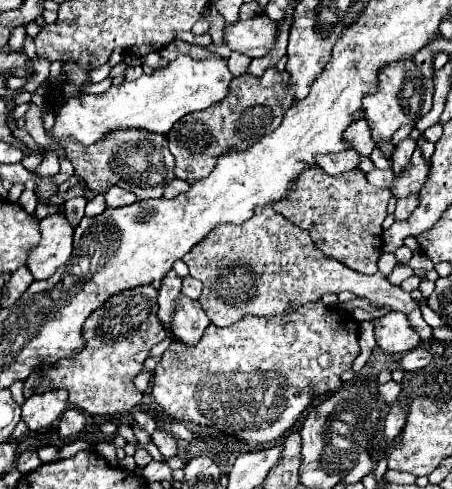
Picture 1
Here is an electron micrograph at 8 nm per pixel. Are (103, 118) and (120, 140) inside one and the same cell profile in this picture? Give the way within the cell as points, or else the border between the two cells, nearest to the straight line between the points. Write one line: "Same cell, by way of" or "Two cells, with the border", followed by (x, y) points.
Two cells, with the border (70, 139), (73, 138), (84, 146), (91, 146), (96, 144), (98, 140), (108, 136), (110, 132), (121, 129), (140, 129), (141, 131), (160, 135)

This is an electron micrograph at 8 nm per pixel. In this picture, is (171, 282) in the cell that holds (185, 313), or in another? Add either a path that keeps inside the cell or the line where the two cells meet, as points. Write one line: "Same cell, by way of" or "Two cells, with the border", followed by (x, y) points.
Two cells, with the border (177, 341), (176, 336), (170, 330), (170, 322), (173, 320), (173, 313), (176, 311), (177, 301), (181, 295)

